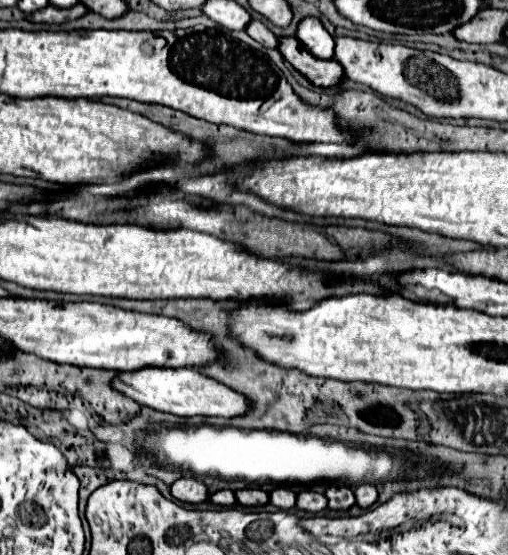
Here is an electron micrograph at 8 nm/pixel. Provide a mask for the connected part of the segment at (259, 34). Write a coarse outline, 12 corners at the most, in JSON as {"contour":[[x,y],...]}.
{"contour":[[258,19],[244,29],[266,47],[278,47],[278,37]]}

